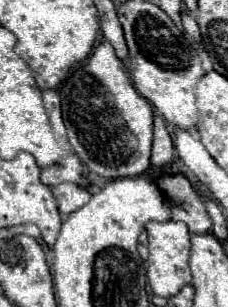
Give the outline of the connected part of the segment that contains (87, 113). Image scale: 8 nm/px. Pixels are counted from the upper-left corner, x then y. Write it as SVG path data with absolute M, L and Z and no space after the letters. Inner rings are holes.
M101 42L93 48L91 56L77 62L67 78L59 84L61 92L61 118L67 128L67 140L73 148L73 152L83 160L83 164L109 180L113 178L125 178L125 176L139 176L143 174L151 164L151 104L145 100L137 88L133 86L131 78L125 72L123 60L113 52L113 46L109 42Z

